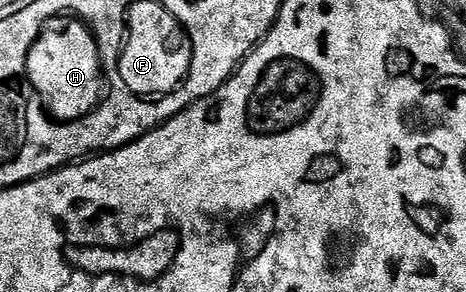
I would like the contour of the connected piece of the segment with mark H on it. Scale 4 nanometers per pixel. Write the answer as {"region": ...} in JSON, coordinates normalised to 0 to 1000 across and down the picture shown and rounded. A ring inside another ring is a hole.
{"region":[[[163,58],[109,65],[97,82],[67,154],[58,229],[73,315],[116,411],[152,421],[176,408],[195,390],[221,336],[217,168],[208,154],[206,120]]]}

